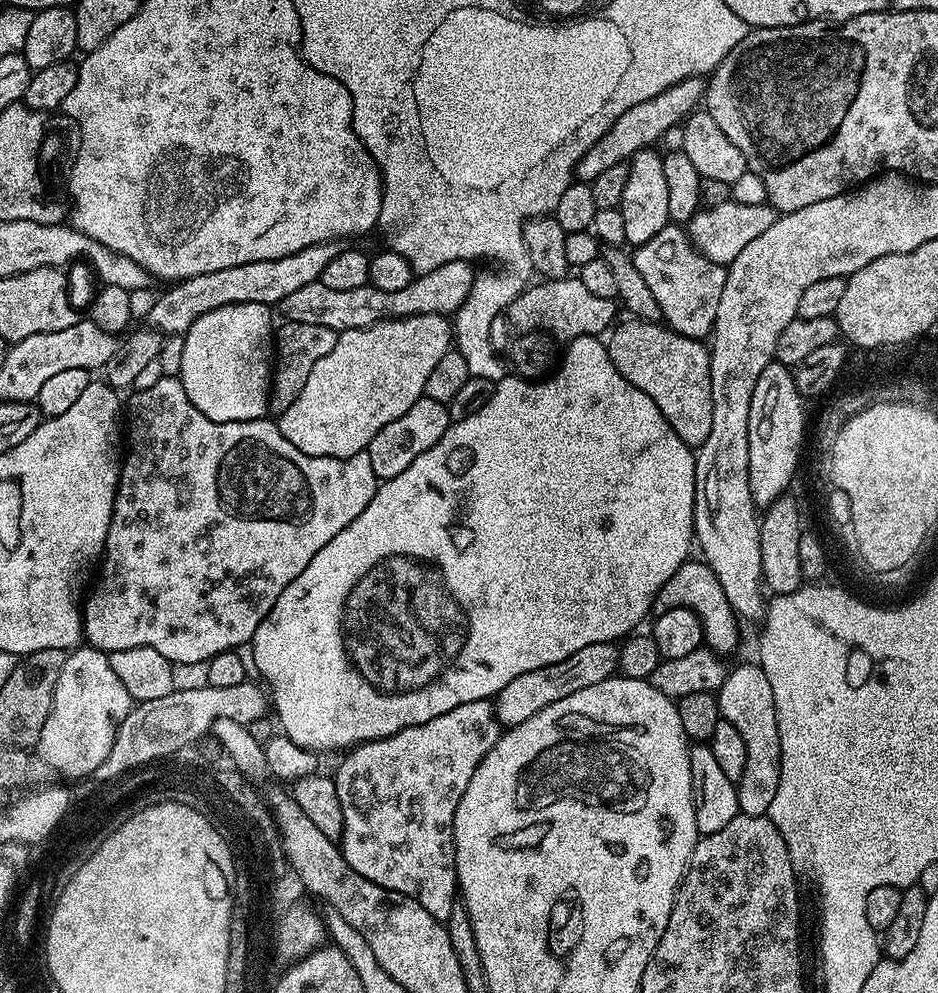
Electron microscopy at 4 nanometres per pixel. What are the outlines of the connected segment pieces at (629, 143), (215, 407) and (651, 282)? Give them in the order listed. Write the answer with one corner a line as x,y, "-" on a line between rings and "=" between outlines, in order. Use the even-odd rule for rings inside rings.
695,76
670,86
670,90
662,90
662,94
654,94
654,98
646,98
646,102
638,102
638,106
630,106
630,110
626,110
626,114
622,114
622,118
618,118
618,122
614,122
614,126
610,126
610,130
602,134
602,138
598,138
598,142
594,142
586,154
582,154
576,167
575,179
590,182
598,178
598,174
610,170
610,166
627,164
643,148
653,147
657,143
655,140
662,139
675,124
676,127
683,125
701,107
705,96
705,81
=
262,302
218,306
183,333
180,384
190,402
214,422
250,422
269,415
268,393
274,367
273,309
=
671,222
658,230
650,242
635,245
632,261
642,273
646,287
654,293
667,327
695,340
711,337
714,318
718,318
718,301
722,299
722,289
728,277
725,265
706,258
706,254
692,244
687,231

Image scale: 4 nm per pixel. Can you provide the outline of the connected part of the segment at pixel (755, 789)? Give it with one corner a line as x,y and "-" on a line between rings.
759,663
740,664
732,668
722,682
718,699
720,701
720,714
723,720
730,722
738,734
742,734
742,742
746,742
746,770
742,770
742,778
736,786
738,806
742,816
767,816
770,802
774,802
774,793
778,791
778,778
780,777
780,743
778,742
778,718
774,714
774,690
770,690
770,681
761,670

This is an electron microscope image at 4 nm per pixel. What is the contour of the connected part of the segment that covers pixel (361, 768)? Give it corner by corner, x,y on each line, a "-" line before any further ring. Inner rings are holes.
479,700
478,702
466,702
463,706
454,706
454,710
446,710
446,714
438,714
438,718
430,718
430,722
403,728
398,734
387,736
384,740
367,740
365,744
355,745
345,755
349,756
341,762
340,769
334,772
338,802
342,802
342,818
344,819
344,832
338,838
338,843
350,870
358,870
358,874
362,874
362,878
370,878
370,882
378,882
378,886
382,886
386,890
394,890
398,894
406,894
410,898
414,898
414,902
418,902
418,906
422,906
428,913
434,914
434,918
446,922
450,918
450,910
458,902
456,851
452,833
454,810
458,810
458,802
462,798
462,794
466,794
466,786
470,786
470,778
474,778
474,772
484,761
486,754
490,754
492,747
500,741
501,735
502,725
496,718
493,701

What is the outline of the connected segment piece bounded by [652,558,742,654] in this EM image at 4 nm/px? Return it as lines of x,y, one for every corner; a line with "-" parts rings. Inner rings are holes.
689,558
685,560
670,578
666,578
666,586
658,590
658,594
652,603
652,612
656,616
666,614
666,610
675,608
689,608
698,614
704,631
704,644
717,654
732,652
740,644
741,621
730,604
730,598
722,590
722,582
718,580
718,574
710,570
710,566
700,558

